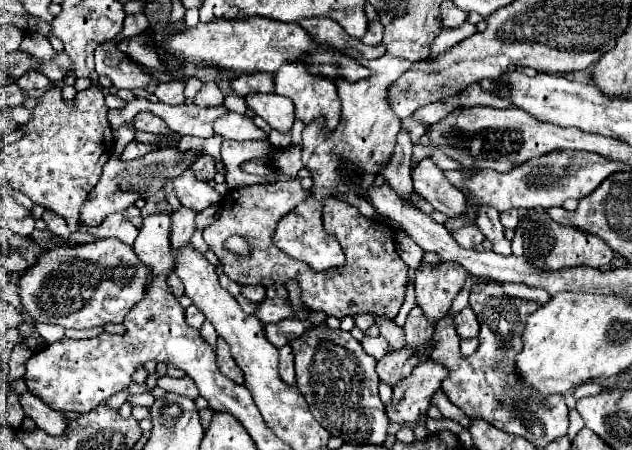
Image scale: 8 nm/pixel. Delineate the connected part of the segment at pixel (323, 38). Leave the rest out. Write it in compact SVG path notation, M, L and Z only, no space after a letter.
M314 17L314 19L300 19L298 21L302 29L314 37L314 43L320 43L322 47L334 47L336 51L342 51L344 55L354 55L356 59L376 59L384 55L384 45L364 45L360 39L354 39L334 23L334 19L326 17Z

